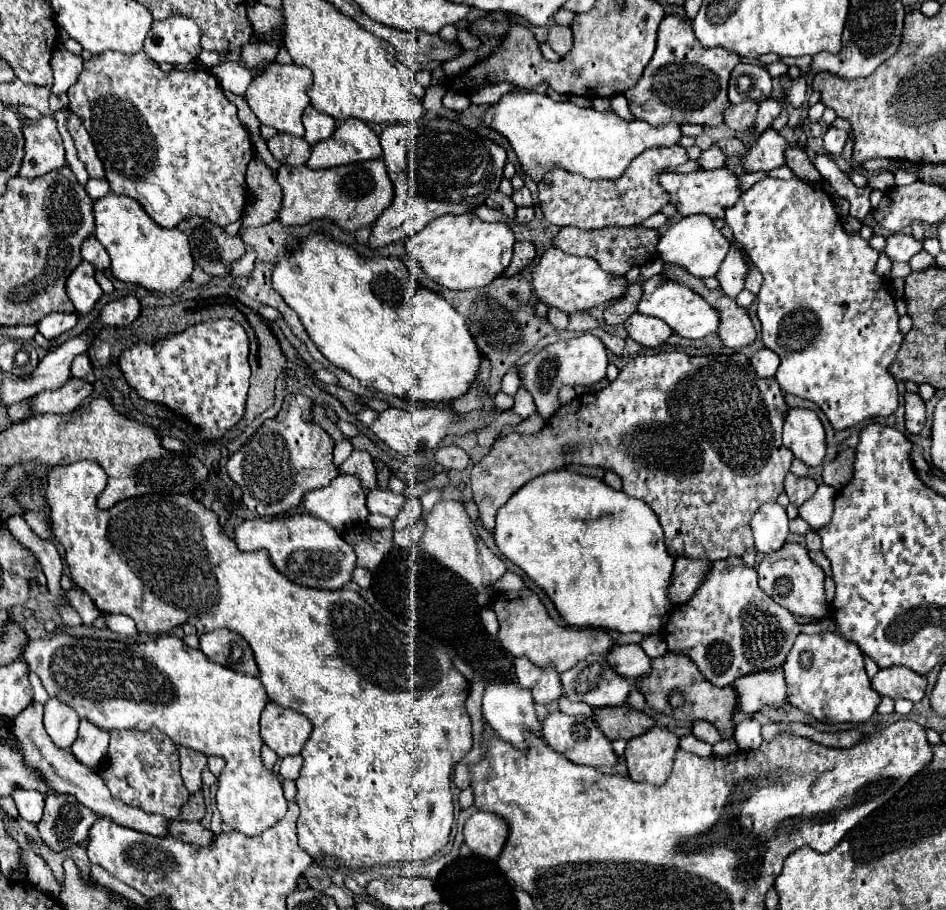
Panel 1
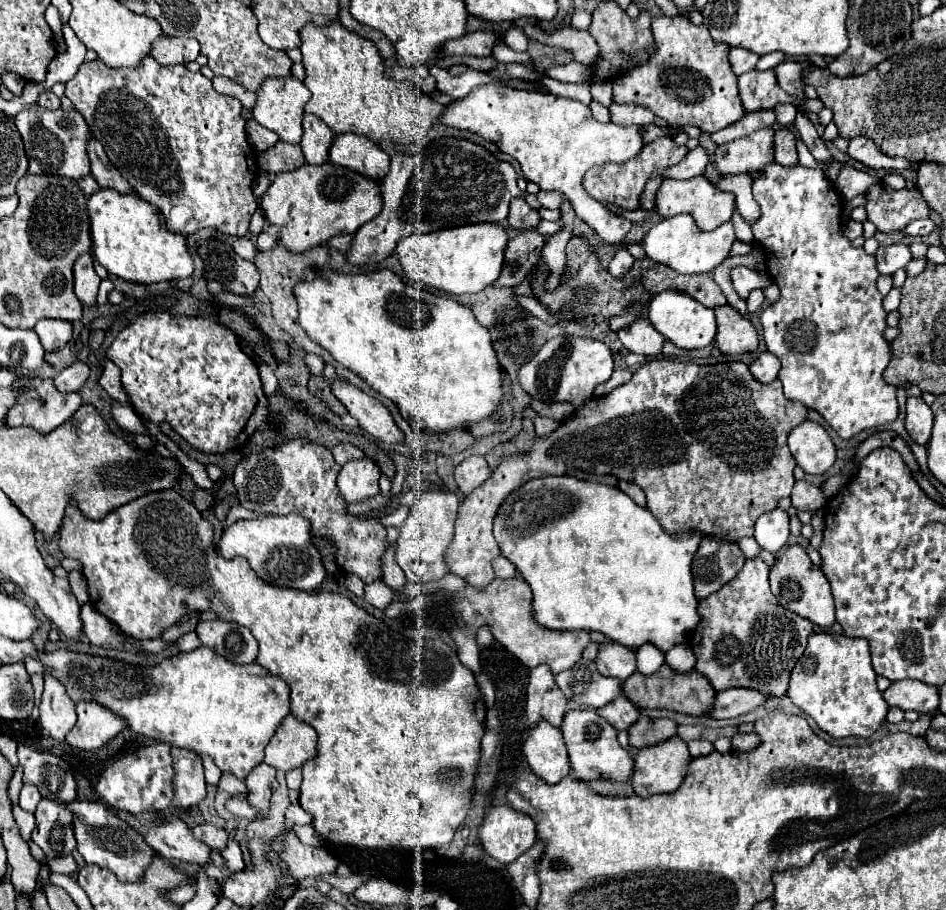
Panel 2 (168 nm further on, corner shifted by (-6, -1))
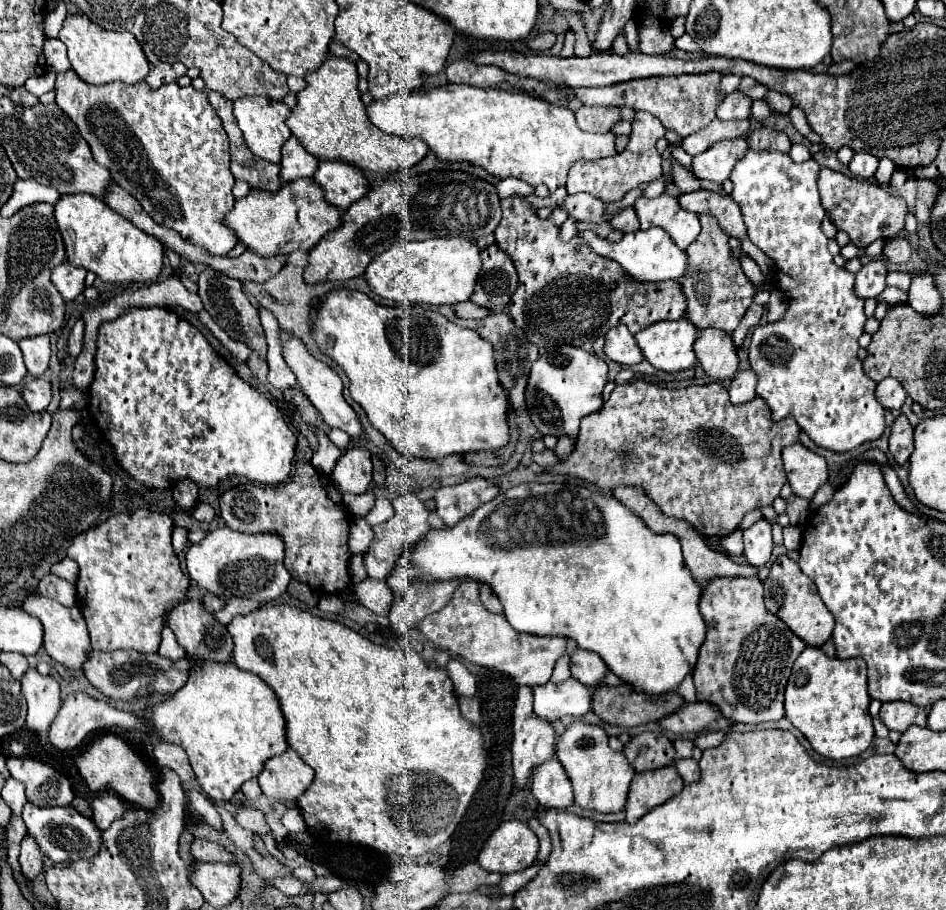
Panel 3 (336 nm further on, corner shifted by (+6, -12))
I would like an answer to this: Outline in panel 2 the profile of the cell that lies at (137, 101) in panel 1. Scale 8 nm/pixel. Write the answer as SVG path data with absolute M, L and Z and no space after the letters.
M150 54L136 68L110 68L100 60L84 62L76 76L66 82L66 96L84 116L92 136L102 142L114 168L134 186L142 200L160 210L170 232L190 236L208 226L230 236L248 232L250 218L258 208L252 194L258 166L256 152L248 144L238 98L218 94L200 72L190 72L184 66L160 66Z

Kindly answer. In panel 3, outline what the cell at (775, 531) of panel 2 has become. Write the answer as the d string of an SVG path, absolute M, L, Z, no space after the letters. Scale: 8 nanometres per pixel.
M762 519L744 531L744 555L750 565L760 567L770 561L770 553L772 553L770 523Z

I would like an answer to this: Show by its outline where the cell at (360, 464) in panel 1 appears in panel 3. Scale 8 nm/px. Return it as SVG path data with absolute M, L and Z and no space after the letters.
M310 427L310 429L314 431L316 439L320 441L320 443L318 443L318 449L316 449L314 457L312 457L312 465L314 465L316 469L320 469L322 473L330 473L330 471L334 469L338 457L340 457L340 451L338 451L338 447L326 437L326 433L322 433L318 427Z

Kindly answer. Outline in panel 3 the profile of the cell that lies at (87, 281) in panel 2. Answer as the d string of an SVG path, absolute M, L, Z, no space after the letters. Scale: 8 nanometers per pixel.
M66 261L62 265L52 269L52 283L60 291L64 301L74 301L76 295L82 293L82 289L84 289L84 277L86 277L86 269L72 267Z

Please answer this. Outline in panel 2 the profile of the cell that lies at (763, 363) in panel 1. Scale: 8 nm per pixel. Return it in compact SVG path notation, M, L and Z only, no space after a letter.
M770 352L760 354L760 356L754 360L754 364L750 366L752 376L754 376L758 382L762 382L762 384L768 384L768 382L776 380L778 370L780 370L780 362L778 362L778 358L774 358L774 354L770 354Z

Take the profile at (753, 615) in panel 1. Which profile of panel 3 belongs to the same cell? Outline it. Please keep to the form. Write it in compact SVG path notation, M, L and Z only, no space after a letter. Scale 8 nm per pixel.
M758 577L710 579L700 605L708 633L694 669L698 701L716 705L722 717L738 723L780 721L790 669L806 643L766 609Z

